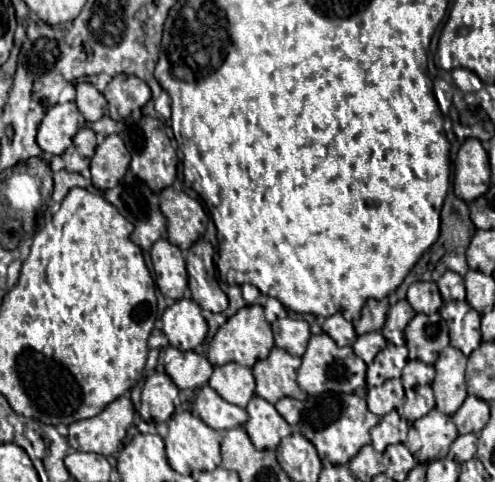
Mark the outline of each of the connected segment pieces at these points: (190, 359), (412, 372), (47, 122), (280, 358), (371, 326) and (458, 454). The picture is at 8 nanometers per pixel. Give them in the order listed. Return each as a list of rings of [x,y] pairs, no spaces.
[[[166,347],[162,351],[164,369],[178,385],[178,389],[196,389],[204,385],[212,375],[212,365],[204,355],[196,351],[180,351],[176,347]]]
[[[408,361],[408,365],[402,369],[402,383],[406,389],[412,389],[412,385],[428,385],[432,379],[434,367],[422,361]]]
[[[74,101],[54,105],[44,115],[38,127],[38,137],[36,137],[38,147],[42,151],[62,155],[70,147],[72,137],[78,131],[78,117],[80,117],[80,111]]]
[[[274,347],[266,359],[260,359],[254,367],[256,395],[268,403],[276,403],[282,397],[306,399],[306,393],[296,383],[296,369],[300,367],[300,357],[286,353],[280,347]]]
[[[368,299],[362,309],[362,319],[356,323],[356,333],[364,335],[368,331],[380,331],[384,325],[384,317],[388,311],[388,301],[382,299]]]
[[[474,433],[458,435],[456,441],[454,441],[452,447],[450,447],[450,457],[452,457],[456,463],[470,461],[470,459],[476,455],[476,441],[478,441],[478,437],[476,437]]]

